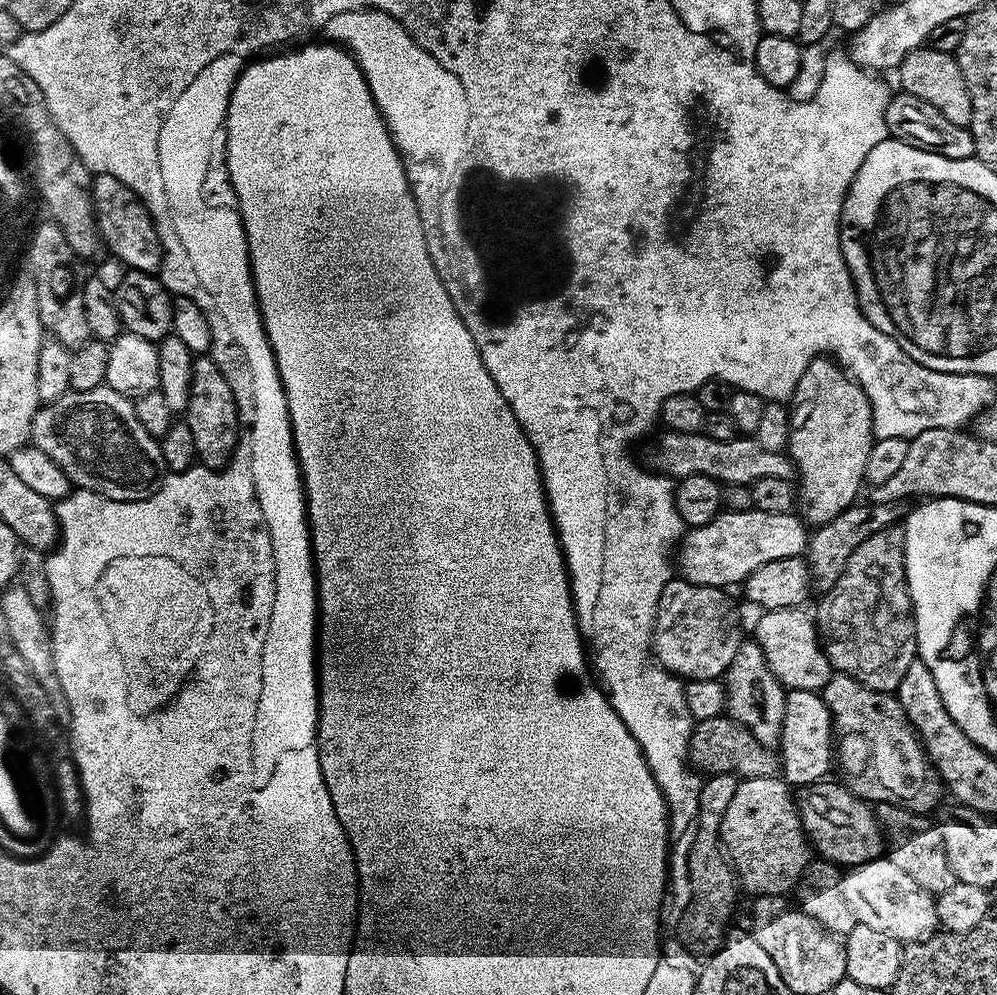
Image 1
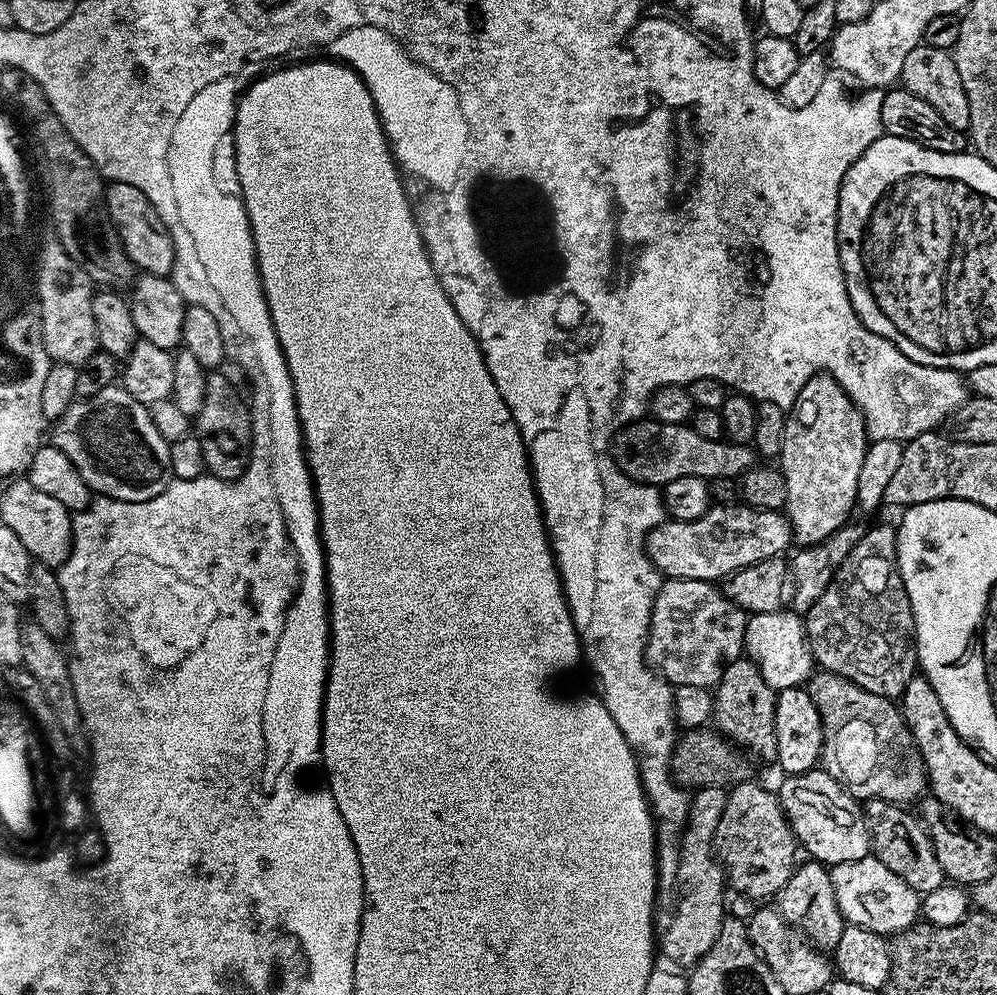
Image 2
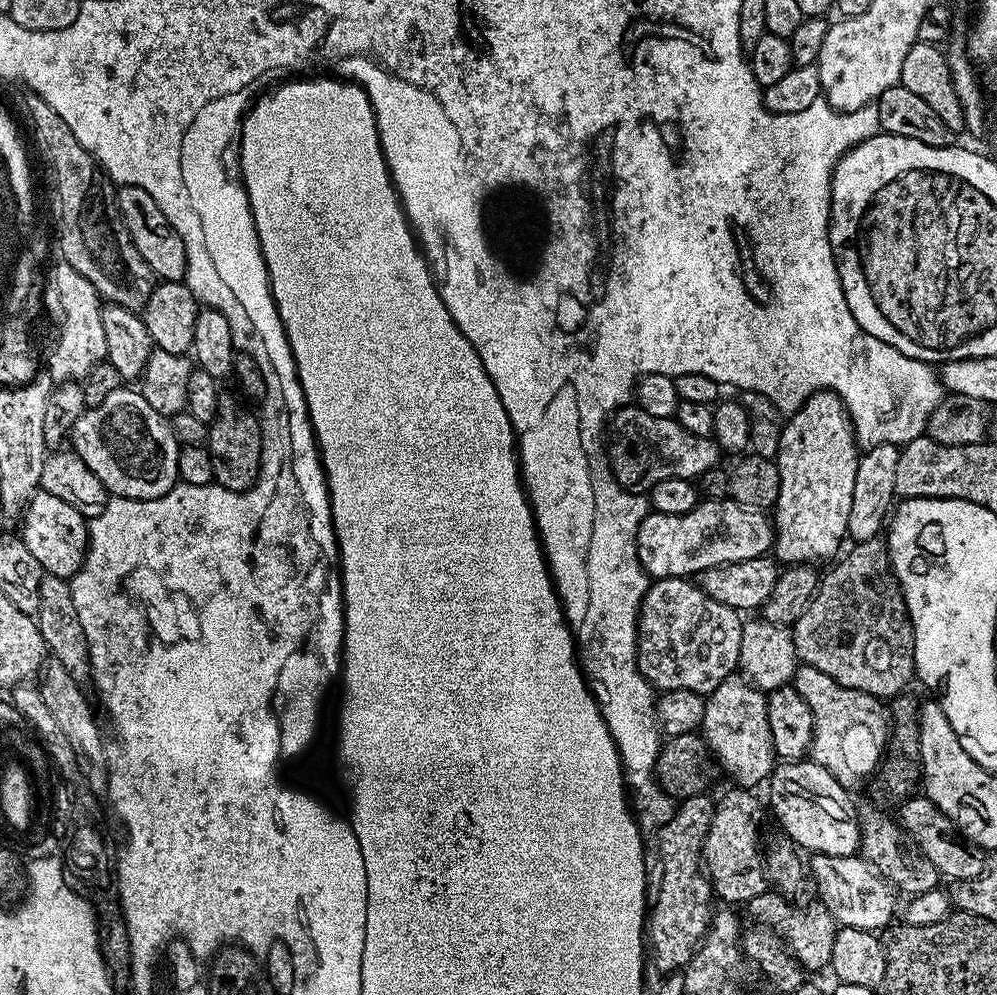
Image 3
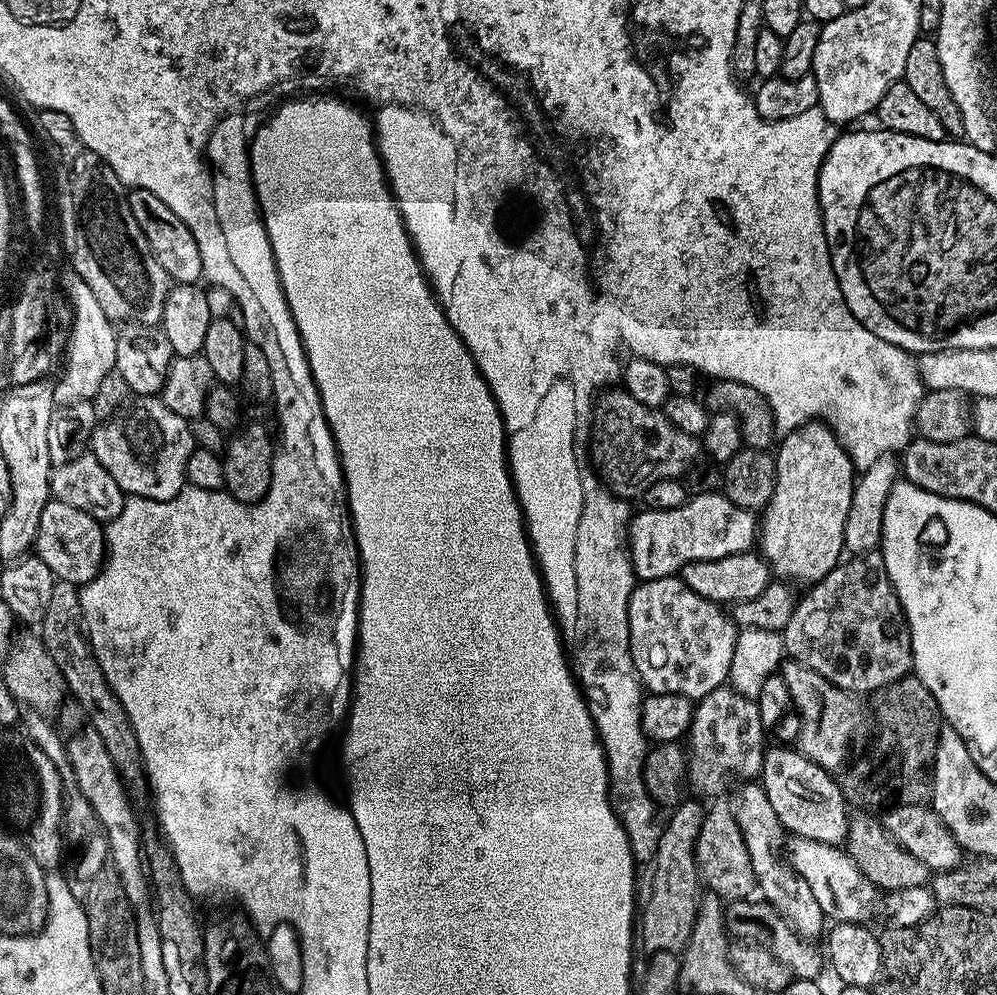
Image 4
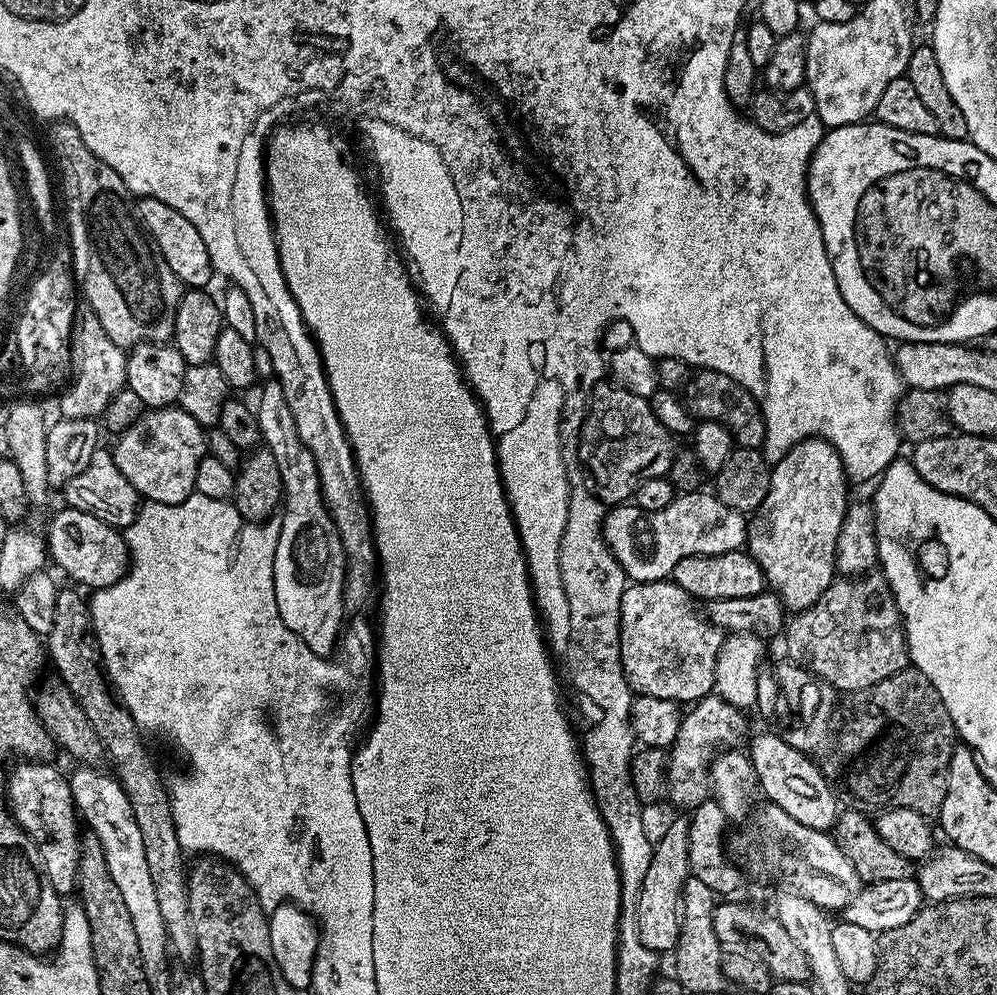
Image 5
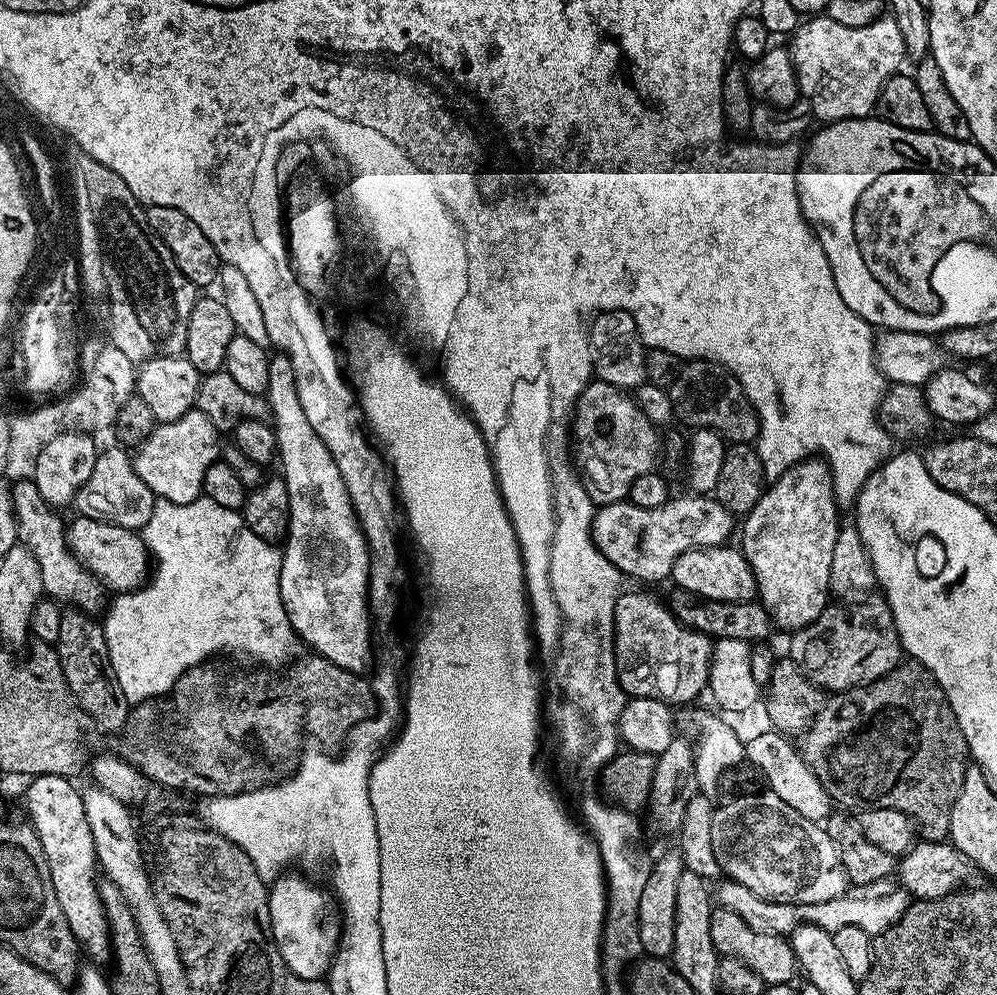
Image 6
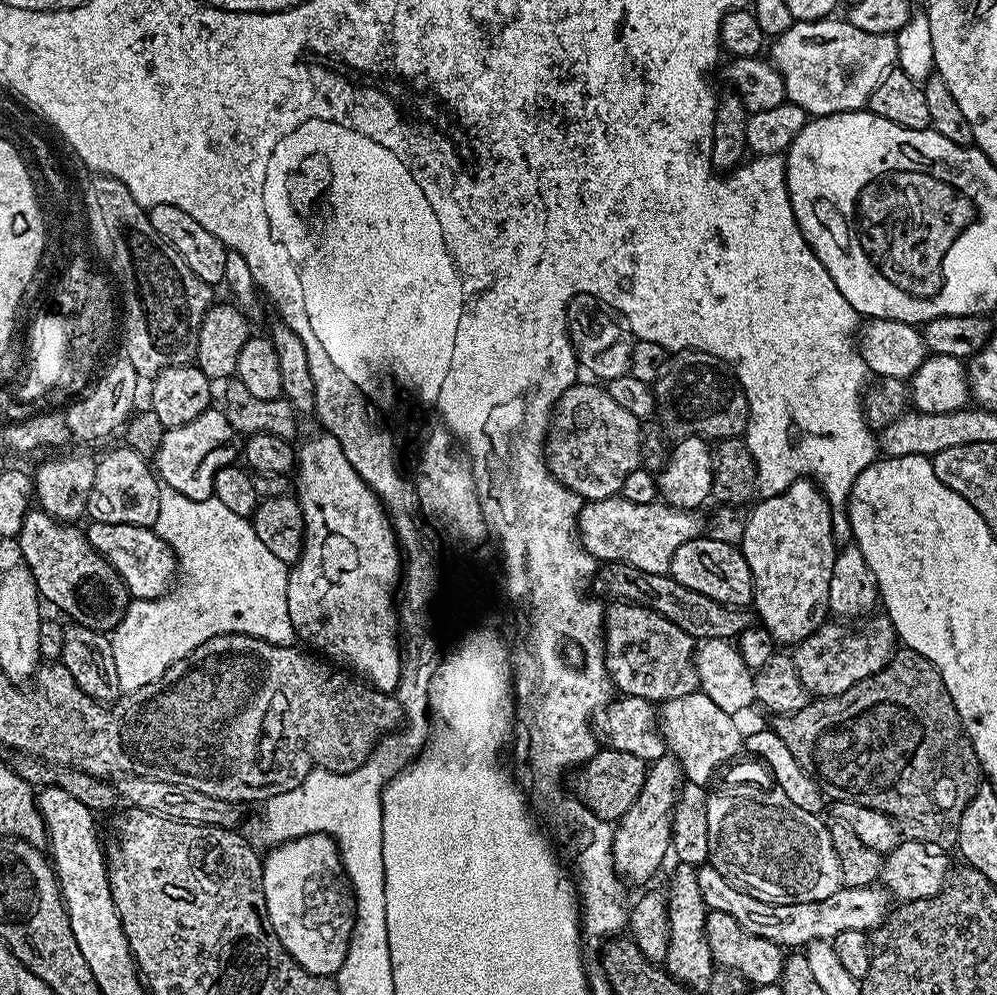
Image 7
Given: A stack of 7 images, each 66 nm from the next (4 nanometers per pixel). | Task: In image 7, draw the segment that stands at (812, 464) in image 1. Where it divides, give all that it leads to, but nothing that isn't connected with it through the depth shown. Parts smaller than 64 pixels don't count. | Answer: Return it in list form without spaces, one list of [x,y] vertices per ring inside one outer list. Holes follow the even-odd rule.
[[[808,478],[795,480],[786,490],[763,497],[759,502],[761,504],[746,516],[744,535],[738,541],[746,566],[750,566],[754,612],[777,645],[795,646],[810,638],[810,634],[821,628],[830,616],[830,574],[838,551],[836,539],[832,537],[832,506],[820,491],[820,485]]]

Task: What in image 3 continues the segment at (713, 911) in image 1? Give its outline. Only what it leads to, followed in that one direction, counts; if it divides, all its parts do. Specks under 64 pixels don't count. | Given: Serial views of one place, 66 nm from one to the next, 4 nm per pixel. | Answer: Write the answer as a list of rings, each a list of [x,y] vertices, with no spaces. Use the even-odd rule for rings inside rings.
[[[700,793],[681,801],[674,817],[654,834],[661,876],[658,892],[645,919],[645,949],[649,962],[645,971],[653,978],[659,973],[683,969],[699,948],[711,920],[710,898],[713,899],[714,893],[703,871],[701,854],[715,808],[713,799],[707,796]]]

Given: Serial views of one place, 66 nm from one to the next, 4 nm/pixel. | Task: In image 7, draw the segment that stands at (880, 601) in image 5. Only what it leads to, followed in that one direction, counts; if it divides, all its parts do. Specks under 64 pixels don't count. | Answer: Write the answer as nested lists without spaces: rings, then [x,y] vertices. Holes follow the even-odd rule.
[[[884,614],[873,615],[868,622],[865,628],[856,628],[860,626],[849,626],[844,622],[826,622],[814,630],[810,638],[795,645],[791,653],[792,661],[798,666],[798,678],[802,678],[813,697],[842,694],[850,690],[850,686],[878,674],[878,670],[888,665],[898,648],[894,626]]]

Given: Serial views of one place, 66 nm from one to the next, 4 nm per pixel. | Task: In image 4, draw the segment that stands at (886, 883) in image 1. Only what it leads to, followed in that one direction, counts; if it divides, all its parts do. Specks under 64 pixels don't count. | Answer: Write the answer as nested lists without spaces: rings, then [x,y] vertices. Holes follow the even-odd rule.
[[[799,838],[798,846],[800,846],[799,874],[802,878],[806,878],[806,886],[810,886],[814,898],[818,898],[818,906],[822,906],[825,917],[832,922],[867,921],[872,907],[878,904],[878,890],[860,873],[858,866],[854,866],[847,851],[843,847],[814,842],[810,838]]]

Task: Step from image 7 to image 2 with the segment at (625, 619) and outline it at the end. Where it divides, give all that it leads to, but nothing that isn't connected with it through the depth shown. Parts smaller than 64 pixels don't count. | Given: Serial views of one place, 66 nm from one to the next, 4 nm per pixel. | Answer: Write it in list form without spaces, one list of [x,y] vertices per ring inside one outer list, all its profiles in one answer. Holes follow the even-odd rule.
[[[665,579],[652,600],[652,618],[642,649],[644,661],[672,686],[715,689],[725,668],[745,651],[748,617],[713,581]]]

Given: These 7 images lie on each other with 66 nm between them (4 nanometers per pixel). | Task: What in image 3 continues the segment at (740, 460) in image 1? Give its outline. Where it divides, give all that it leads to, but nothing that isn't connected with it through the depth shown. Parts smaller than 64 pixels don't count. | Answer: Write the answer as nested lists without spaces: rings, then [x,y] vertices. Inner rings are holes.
[[[638,406],[617,408],[606,425],[606,432],[609,437],[616,436],[616,448],[606,452],[611,479],[632,492],[647,493],[662,478],[695,481],[696,476],[710,471],[722,459],[715,440],[698,438],[698,434],[690,434],[675,418],[654,418],[654,414],[646,414]]]

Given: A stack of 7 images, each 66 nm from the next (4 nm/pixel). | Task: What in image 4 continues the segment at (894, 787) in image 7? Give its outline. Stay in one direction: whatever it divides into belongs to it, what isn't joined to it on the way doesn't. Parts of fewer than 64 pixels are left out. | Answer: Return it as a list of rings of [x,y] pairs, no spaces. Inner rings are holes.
[[[909,674],[871,693],[870,700],[870,716],[876,719],[876,737],[865,756],[857,760],[855,757],[850,766],[843,769],[844,777],[838,780],[840,793],[845,801],[860,810],[884,810],[898,803],[925,803],[930,796],[930,769],[936,758],[936,738],[942,727],[936,699],[918,677]]]

